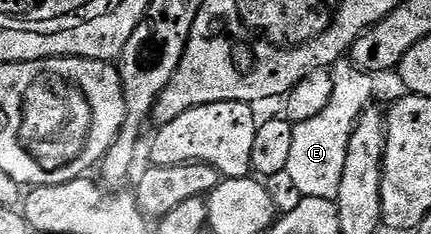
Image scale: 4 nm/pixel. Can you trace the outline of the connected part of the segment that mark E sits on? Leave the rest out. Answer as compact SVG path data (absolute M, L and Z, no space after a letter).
M341 59L331 66L334 91L319 115L299 121L293 126L293 146L285 176L289 177L298 195L308 198L335 200L344 172L346 153L357 121L365 109L373 104L377 78L362 71L351 59Z

